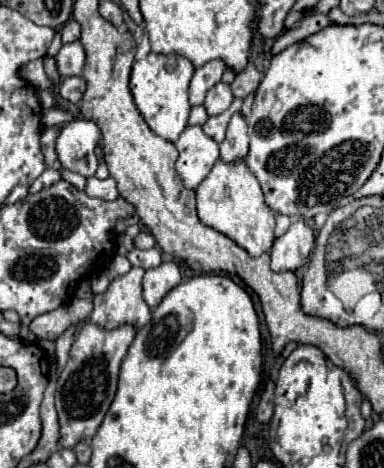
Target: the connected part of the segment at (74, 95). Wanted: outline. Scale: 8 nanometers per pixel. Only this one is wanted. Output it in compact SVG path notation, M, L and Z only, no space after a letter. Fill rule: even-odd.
M74 75L74 77L62 79L60 89L58 89L58 95L60 95L62 99L70 101L70 103L78 103L78 101L82 99L84 91L86 91L86 81L84 81L84 77Z

